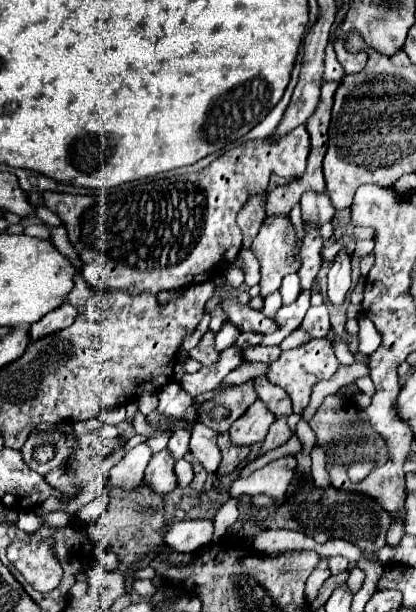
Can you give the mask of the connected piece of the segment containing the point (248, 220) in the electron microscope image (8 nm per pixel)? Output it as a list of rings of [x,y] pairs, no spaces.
[[[258,193],[256,197],[250,197],[236,217],[236,223],[244,235],[244,247],[252,245],[262,221],[266,219],[266,197],[268,193]]]

